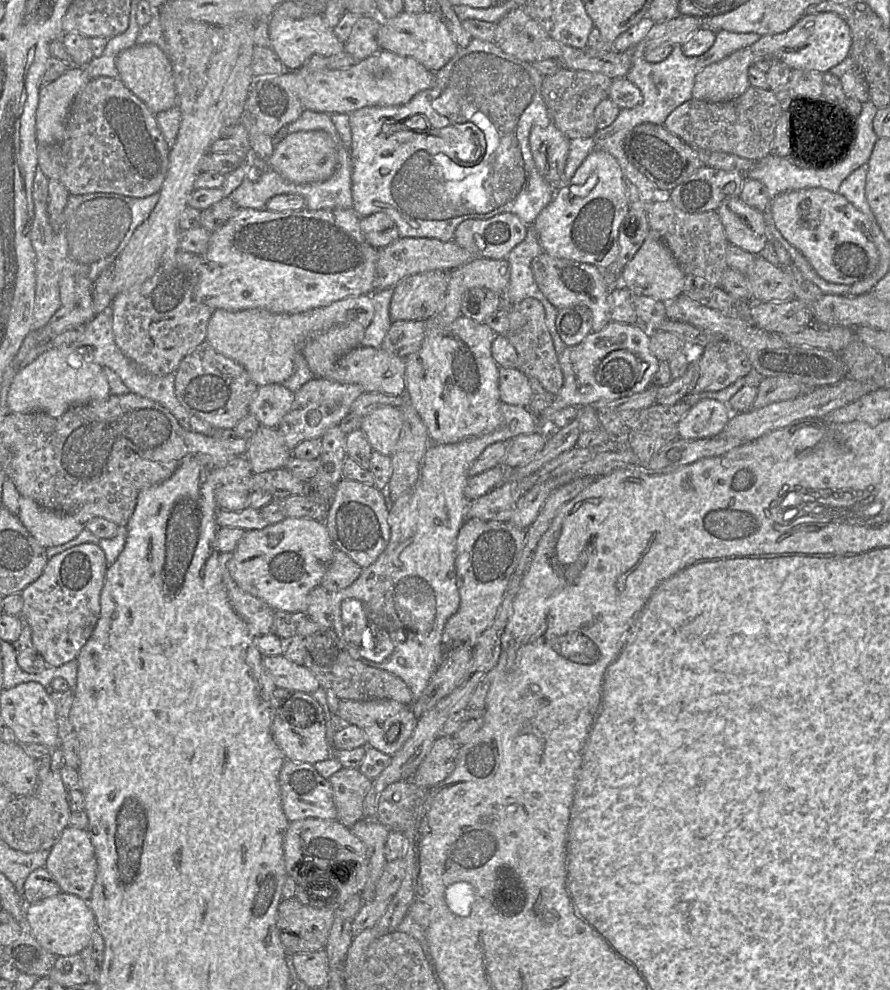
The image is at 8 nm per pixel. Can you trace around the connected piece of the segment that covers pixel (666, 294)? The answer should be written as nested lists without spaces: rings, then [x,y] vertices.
[[[649,230],[642,246],[620,273],[621,285],[632,295],[646,296],[663,303],[682,295],[686,275],[658,232]]]

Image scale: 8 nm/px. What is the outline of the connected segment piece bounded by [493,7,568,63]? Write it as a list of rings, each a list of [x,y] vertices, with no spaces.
[[[523,7],[511,10],[497,22],[493,42],[503,52],[528,63],[560,59],[568,47],[549,36]]]

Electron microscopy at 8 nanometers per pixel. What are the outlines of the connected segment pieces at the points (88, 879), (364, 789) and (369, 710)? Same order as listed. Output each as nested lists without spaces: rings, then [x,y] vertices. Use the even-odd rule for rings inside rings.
[[[67,826],[62,831],[59,841],[50,849],[44,867],[54,877],[61,892],[89,901],[96,881],[97,861],[87,830]]]
[[[341,768],[330,778],[337,820],[351,828],[363,819],[363,802],[371,787],[372,780],[359,769]]]
[[[390,699],[371,701],[342,700],[338,712],[350,724],[358,726],[367,737],[367,746],[371,746],[384,754],[393,756],[411,737],[418,719],[414,716],[412,706]]]

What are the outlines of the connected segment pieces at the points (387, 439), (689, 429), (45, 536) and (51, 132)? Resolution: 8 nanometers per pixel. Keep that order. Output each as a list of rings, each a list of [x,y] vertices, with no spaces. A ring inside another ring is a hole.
[[[381,406],[362,417],[361,431],[373,451],[391,456],[402,429],[402,414],[398,406]]]
[[[702,399],[691,406],[679,421],[677,430],[684,440],[718,437],[730,419],[728,404],[714,399]]]
[[[23,496],[19,497],[17,516],[43,548],[65,544],[77,537],[85,528],[72,517],[46,509]]]
[[[72,66],[58,79],[40,87],[36,110],[38,144],[53,145],[64,139],[70,106],[90,80],[82,67]]]

